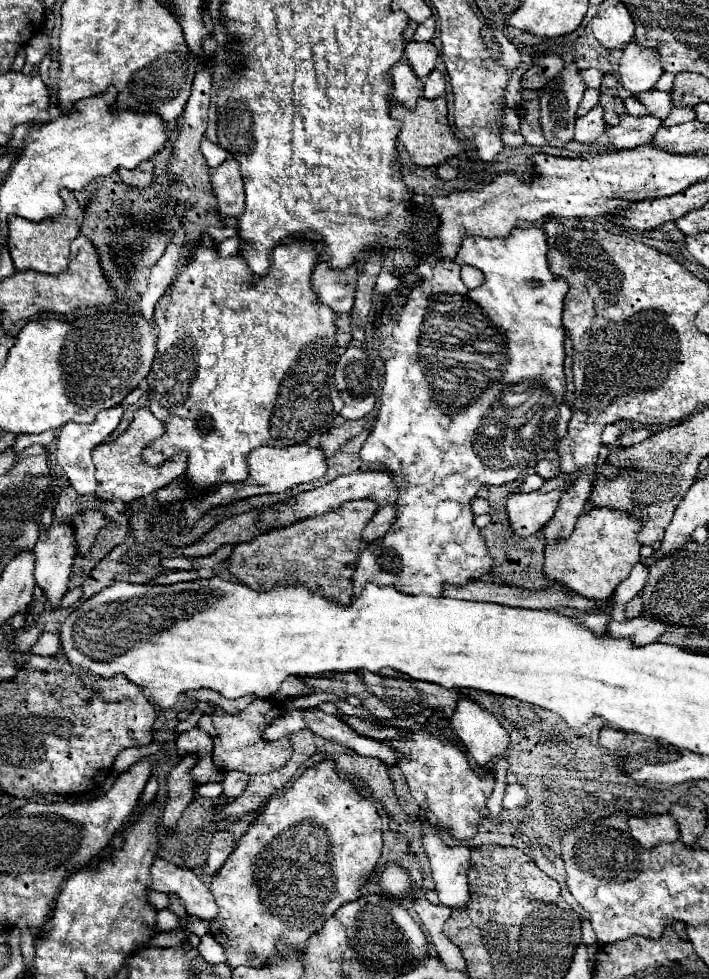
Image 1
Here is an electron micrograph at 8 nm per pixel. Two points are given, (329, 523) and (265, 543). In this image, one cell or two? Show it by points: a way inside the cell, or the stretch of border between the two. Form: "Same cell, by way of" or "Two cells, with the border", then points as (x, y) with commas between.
Same cell, by way of (317, 525)

